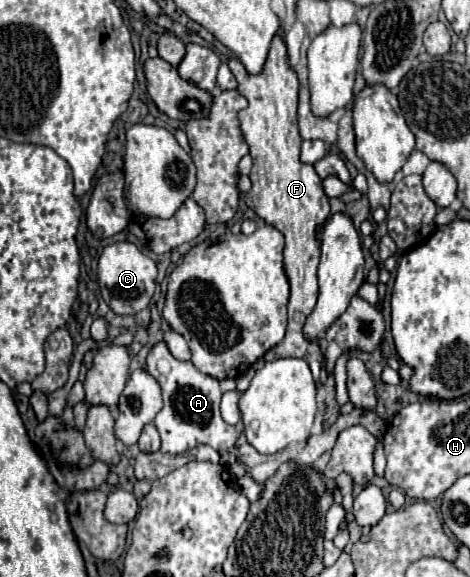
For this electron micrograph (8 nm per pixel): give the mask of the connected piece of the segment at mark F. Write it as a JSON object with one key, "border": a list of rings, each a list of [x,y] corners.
{"border":[[[275,34],[271,48],[269,48],[269,56],[265,60],[265,66],[259,74],[249,74],[245,70],[245,66],[241,64],[239,58],[229,58],[229,68],[235,74],[237,82],[239,82],[239,94],[247,98],[249,106],[245,110],[241,110],[239,118],[241,118],[241,128],[243,128],[243,136],[249,144],[249,154],[253,156],[253,168],[251,168],[251,190],[245,194],[245,204],[259,216],[263,218],[267,224],[275,226],[279,232],[283,232],[285,236],[285,272],[291,284],[291,298],[289,298],[289,324],[287,324],[287,334],[283,338],[281,344],[277,344],[275,348],[271,348],[265,354],[265,360],[275,360],[275,358],[303,358],[309,362],[315,378],[319,380],[319,372],[321,372],[321,360],[323,354],[319,350],[319,344],[311,344],[309,340],[305,340],[303,336],[303,324],[307,314],[315,308],[317,302],[317,266],[319,266],[319,258],[321,258],[321,240],[317,238],[317,230],[321,228],[321,222],[325,222],[325,218],[329,218],[331,214],[329,198],[325,196],[323,188],[321,188],[321,178],[317,176],[315,168],[311,164],[301,164],[299,160],[299,152],[301,152],[301,136],[297,134],[297,92],[299,92],[299,80],[295,70],[289,66],[287,60],[287,46],[283,40],[283,34]]]}

